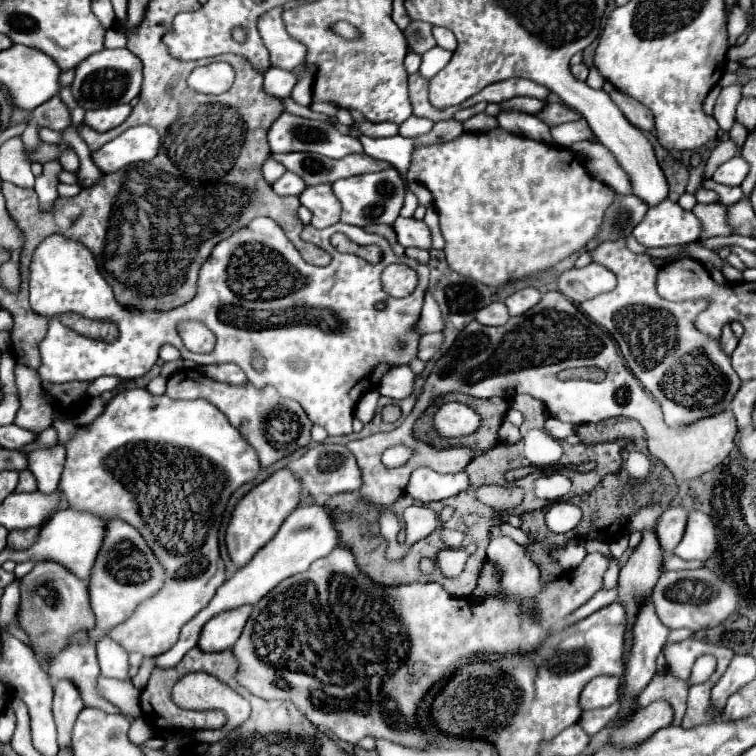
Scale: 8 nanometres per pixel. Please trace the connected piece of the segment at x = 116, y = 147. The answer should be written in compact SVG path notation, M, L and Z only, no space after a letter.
M134 126L102 146L98 152L92 152L94 164L100 172L116 172L134 162L148 162L156 156L160 148L160 136L150 126Z

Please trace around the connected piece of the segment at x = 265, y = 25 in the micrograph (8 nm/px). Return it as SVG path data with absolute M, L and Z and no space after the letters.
M274 8L262 14L258 20L258 32L262 36L264 46L270 52L272 66L282 70L292 70L304 64L306 50L286 32L282 22L282 8Z

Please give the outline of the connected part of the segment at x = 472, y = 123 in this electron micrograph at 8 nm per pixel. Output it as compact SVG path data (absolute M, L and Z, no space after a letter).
M484 112L472 116L470 120L464 122L464 130L466 130L466 132L488 132L488 130L492 130L492 128L496 128L496 126L498 126L496 118L494 118L494 116L488 116L488 114L484 114Z

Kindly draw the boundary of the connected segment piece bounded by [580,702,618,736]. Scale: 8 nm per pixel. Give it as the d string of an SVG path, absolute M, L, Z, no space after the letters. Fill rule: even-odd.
M618 702L608 706L608 708L600 708L600 710L590 710L590 712L582 712L582 718L580 718L580 726L590 734L598 734L618 712Z

